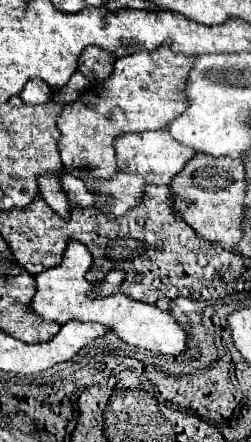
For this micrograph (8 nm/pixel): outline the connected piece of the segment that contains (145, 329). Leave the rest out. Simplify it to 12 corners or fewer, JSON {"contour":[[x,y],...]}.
{"contour":[[71,241],[35,275],[31,309],[59,325],[103,323],[125,343],[179,355],[169,313],[123,293],[89,297],[89,249]]}

